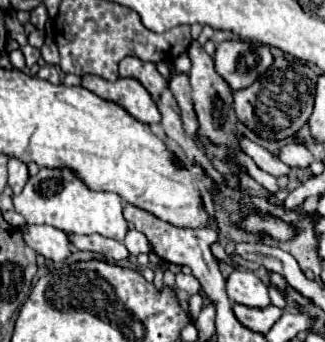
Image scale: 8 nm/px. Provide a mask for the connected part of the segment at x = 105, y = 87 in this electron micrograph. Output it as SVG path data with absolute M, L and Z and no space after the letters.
M85 75L81 85L89 89L91 93L99 95L101 99L121 105L131 117L135 117L141 123L155 125L161 121L161 113L153 97L147 93L147 89L137 79L105 81L97 75Z

